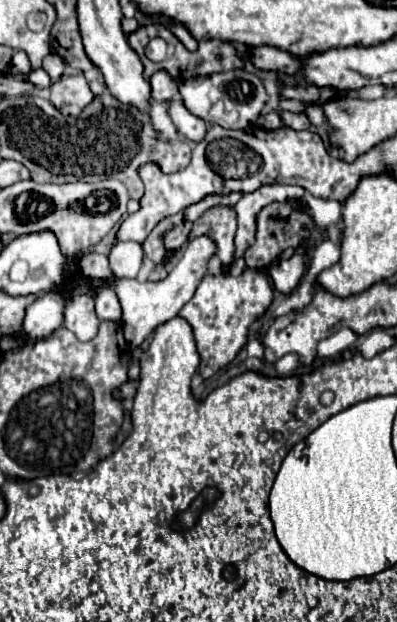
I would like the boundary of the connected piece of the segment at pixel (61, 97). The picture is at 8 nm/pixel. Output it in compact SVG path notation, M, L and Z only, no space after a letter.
M82 74L62 76L58 82L50 86L50 102L64 114L64 116L78 116L94 98L88 88L88 82Z

